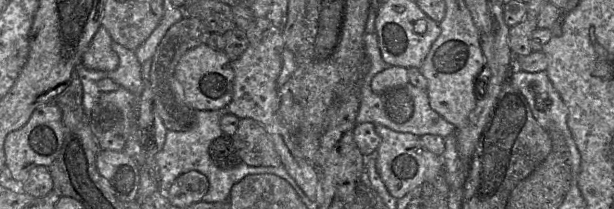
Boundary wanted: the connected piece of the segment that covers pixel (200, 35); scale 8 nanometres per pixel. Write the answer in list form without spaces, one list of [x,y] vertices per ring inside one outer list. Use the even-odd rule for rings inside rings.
[[[184,17],[167,30],[152,58],[142,64],[144,88],[146,84],[154,92],[153,109],[168,131],[184,132],[196,125],[195,111],[180,101],[180,96],[176,96],[174,72],[182,56],[188,50],[206,44],[210,34],[207,25],[199,18]]]

